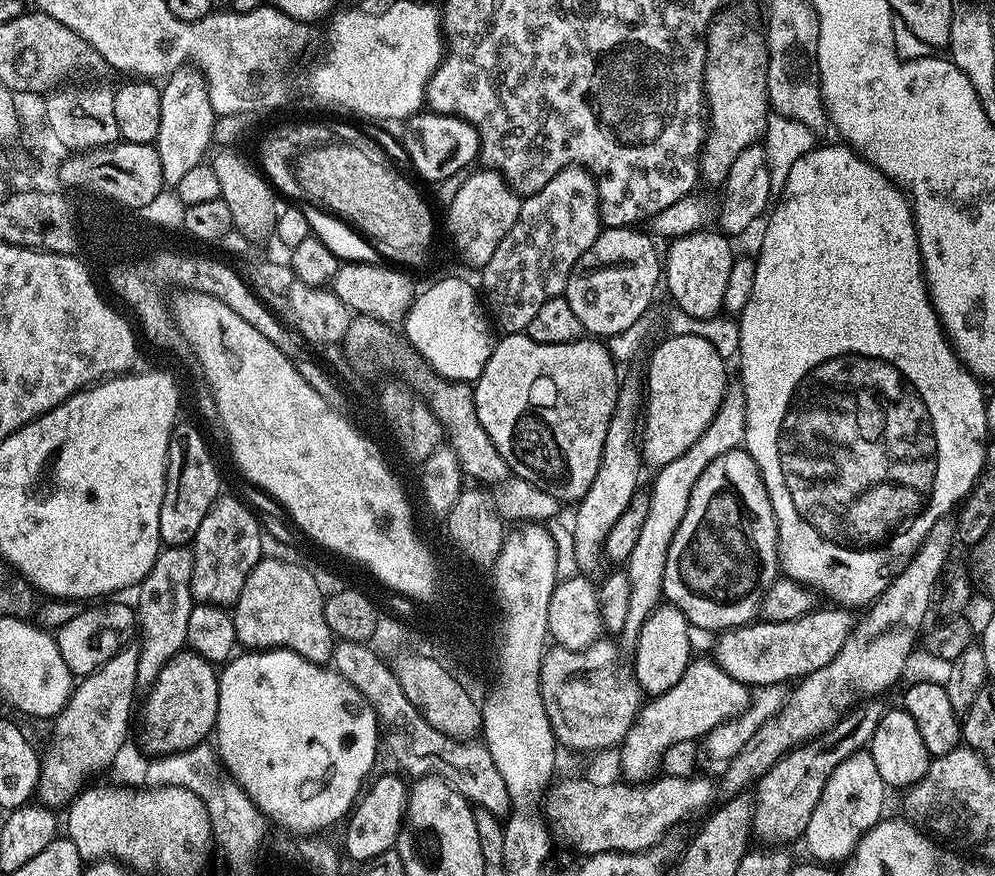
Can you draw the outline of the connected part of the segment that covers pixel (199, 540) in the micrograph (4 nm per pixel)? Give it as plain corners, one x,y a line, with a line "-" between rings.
221,494
206,510
206,518
202,518
202,526
198,526
198,534
191,542
192,557
194,558
194,574
190,578
190,590
196,604
218,604
234,606
238,602
238,594
242,594
242,586
246,586
246,578
250,578
250,570
262,559
260,552
264,544
260,541
262,529
257,520
257,513
241,497

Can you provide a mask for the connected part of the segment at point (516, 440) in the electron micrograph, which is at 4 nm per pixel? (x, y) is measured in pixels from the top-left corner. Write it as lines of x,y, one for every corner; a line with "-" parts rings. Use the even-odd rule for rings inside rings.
504,334
493,343
490,358
486,362
482,374
474,382
476,413
478,422
482,422
482,430
486,430
486,434
490,434
490,442
494,442
494,446
498,446
498,454
502,454
513,477
537,484
542,490
551,493
555,500
561,502
567,502
567,500
579,502
584,497
586,490
590,490
590,484
594,482
594,474
598,474
602,446
606,442
606,430
610,426
610,418
616,409
616,400
620,397
622,380
616,377
616,368
618,368
617,361
609,352
607,343
596,338
581,338
569,344
539,344
531,340
527,334

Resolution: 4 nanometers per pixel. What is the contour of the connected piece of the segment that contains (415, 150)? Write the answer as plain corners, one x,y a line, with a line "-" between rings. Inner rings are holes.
421,110
403,121
402,128
404,152
408,155
409,162
416,167
417,174
424,180
448,180
456,175
459,177
475,165
472,163
477,163
480,155
480,135
473,124
462,118

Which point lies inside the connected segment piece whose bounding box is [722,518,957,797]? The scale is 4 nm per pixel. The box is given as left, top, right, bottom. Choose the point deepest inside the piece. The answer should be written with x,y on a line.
875,655

